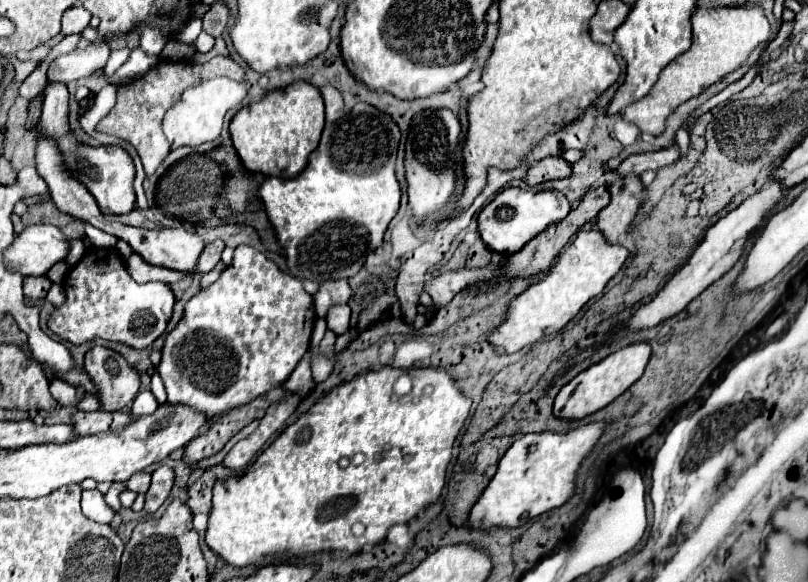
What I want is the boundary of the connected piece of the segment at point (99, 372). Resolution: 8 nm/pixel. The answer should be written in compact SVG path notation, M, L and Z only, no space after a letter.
M95 345L85 355L85 371L99 387L103 411L121 411L139 391L139 375L129 363L103 345Z

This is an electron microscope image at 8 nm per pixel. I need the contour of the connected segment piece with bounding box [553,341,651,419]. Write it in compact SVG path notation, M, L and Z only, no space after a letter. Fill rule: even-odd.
M639 341L639 343L631 343L623 349L613 351L611 355L607 355L599 363L593 363L591 367L587 367L579 375L575 375L557 393L555 407L553 407L555 415L565 417L565 419L583 419L585 415L591 415L591 413L603 409L613 399L617 399L623 391L627 391L643 375L645 367L649 363L649 357L651 357L651 343L649 341Z

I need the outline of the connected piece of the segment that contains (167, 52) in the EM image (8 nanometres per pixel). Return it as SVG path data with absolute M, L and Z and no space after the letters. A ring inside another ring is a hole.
M169 39L165 49L161 51L161 59L169 59L169 61L191 61L195 55L195 45L193 43L179 43L175 39Z

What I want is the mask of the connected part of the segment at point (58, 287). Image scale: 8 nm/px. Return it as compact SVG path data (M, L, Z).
M53 284L45 301L51 303L54 307L60 307L65 302L65 299L63 286L61 284Z

